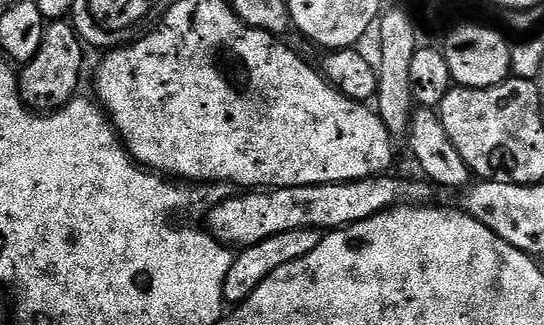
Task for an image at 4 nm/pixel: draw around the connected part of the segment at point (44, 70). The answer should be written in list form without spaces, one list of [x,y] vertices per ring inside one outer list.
[[[52,21],[44,28],[42,45],[38,45],[38,53],[29,63],[23,64],[19,68],[18,78],[20,81],[20,96],[26,106],[31,107],[33,111],[47,113],[50,111],[59,111],[65,107],[70,100],[77,98],[80,87],[80,70],[84,67],[85,44],[79,35],[76,34],[76,28],[68,21]]]

